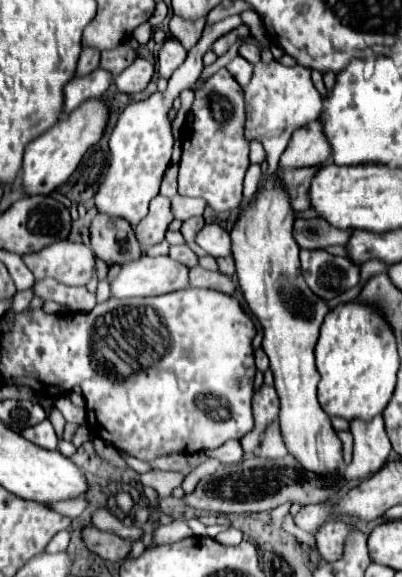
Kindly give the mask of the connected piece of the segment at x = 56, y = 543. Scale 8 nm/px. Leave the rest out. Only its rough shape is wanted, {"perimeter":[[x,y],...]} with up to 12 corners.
{"perimeter":[[59,531],[45,553],[65,551],[69,545],[69,533]]}

